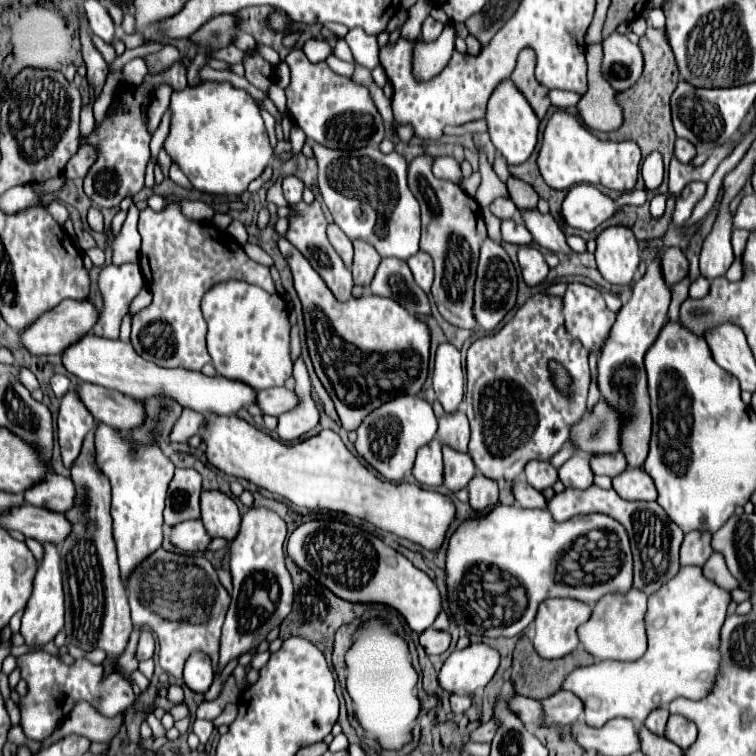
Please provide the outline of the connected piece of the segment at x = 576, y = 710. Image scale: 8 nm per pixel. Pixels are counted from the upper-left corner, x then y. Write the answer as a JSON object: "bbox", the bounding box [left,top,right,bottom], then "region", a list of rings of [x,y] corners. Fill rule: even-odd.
{"bbox":[540,692,582,726],"region":[[[556,692],[540,700],[546,726],[568,726],[582,718],[582,702],[572,692]]]}

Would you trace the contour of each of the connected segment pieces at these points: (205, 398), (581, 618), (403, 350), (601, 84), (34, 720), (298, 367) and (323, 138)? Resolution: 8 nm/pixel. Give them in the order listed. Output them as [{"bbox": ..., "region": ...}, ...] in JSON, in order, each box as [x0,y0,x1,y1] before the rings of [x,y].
[{"bbox":[62,334,254,414],"region":[[[84,334],[78,342],[70,344],[62,352],[62,366],[78,376],[84,382],[92,382],[110,390],[118,390],[126,396],[132,396],[136,400],[150,398],[154,394],[162,394],[168,398],[174,398],[178,404],[184,408],[192,408],[200,414],[236,414],[240,408],[254,404],[254,390],[242,382],[228,380],[224,376],[202,376],[202,372],[192,372],[192,370],[182,370],[182,368],[160,368],[154,362],[144,360],[138,356],[132,348],[132,344],[126,344],[122,340],[110,340],[104,336],[96,334]]]},{"bbox":[534,598,590,658],"region":[[[550,598],[544,600],[538,608],[536,620],[534,620],[534,648],[542,658],[562,658],[566,656],[566,652],[572,652],[578,646],[578,634],[576,628],[580,624],[584,624],[590,618],[590,606],[580,602],[580,600],[572,600],[572,598]]]},{"bbox":[278,240,430,430],"region":[[[278,240],[278,250],[292,270],[294,288],[302,302],[306,346],[314,372],[330,394],[342,428],[356,430],[370,412],[388,400],[420,394],[428,376],[430,356],[430,332],[426,324],[392,298],[366,294],[340,302],[288,240]]]},{"bbox":[578,64,622,132],"region":[[[588,64],[588,92],[578,102],[580,118],[588,128],[610,132],[622,126],[622,112],[614,104],[614,88],[606,84],[600,74],[600,64]]]},{"bbox":[18,652,134,742],"region":[[[32,652],[20,656],[18,666],[22,668],[22,678],[28,682],[28,692],[18,702],[20,726],[26,738],[36,742],[48,738],[82,700],[102,716],[116,716],[134,702],[132,686],[120,674],[104,674],[102,664],[92,664],[86,658],[78,658],[72,666],[66,666],[58,658],[48,658],[48,652]]]},{"bbox":[278,358,320,442],"region":[[[298,358],[298,362],[294,364],[294,374],[292,378],[296,380],[296,386],[294,386],[294,392],[298,394],[298,406],[292,408],[290,412],[282,414],[278,418],[278,438],[282,442],[292,442],[296,438],[300,438],[302,434],[310,432],[312,428],[318,426],[320,422],[320,414],[318,414],[318,408],[312,400],[312,394],[310,394],[310,378],[308,378],[308,370],[302,362],[302,358]]]},{"bbox":[284,48,384,150],"region":[[[292,48],[284,58],[290,68],[290,84],[286,88],[286,106],[294,122],[308,138],[338,150],[358,150],[364,146],[378,146],[384,140],[384,120],[376,110],[366,86],[340,76],[328,68],[326,62],[310,64],[300,48]]]}]

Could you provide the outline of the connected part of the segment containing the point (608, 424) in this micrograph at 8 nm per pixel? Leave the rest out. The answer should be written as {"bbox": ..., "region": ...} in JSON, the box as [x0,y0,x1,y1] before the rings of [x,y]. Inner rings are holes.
{"bbox":[570,400,620,454],"region":[[[600,400],[598,406],[572,428],[570,440],[578,450],[586,454],[618,452],[618,426],[620,414]]]}

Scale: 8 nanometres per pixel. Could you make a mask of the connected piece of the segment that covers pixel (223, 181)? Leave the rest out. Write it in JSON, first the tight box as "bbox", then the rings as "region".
{"bbox":[164,82,274,194],"region":[[[204,82],[196,88],[188,86],[172,92],[170,110],[172,124],[164,148],[198,190],[242,194],[274,158],[260,110],[244,90],[236,90],[226,82]]]}

